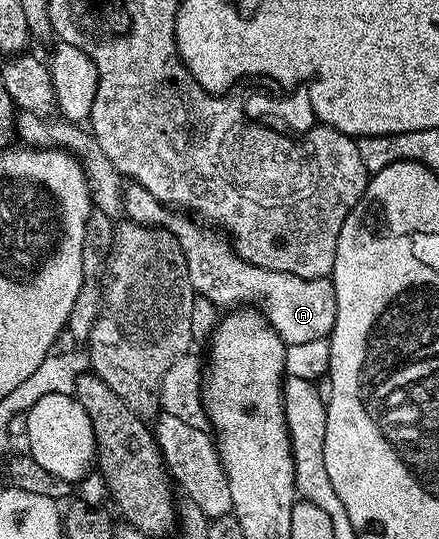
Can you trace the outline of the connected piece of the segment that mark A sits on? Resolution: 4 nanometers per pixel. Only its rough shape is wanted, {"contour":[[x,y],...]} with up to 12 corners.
{"contour":[[206,226],[182,251],[199,297],[234,310],[259,296],[288,344],[329,337],[336,294],[242,259]]}

